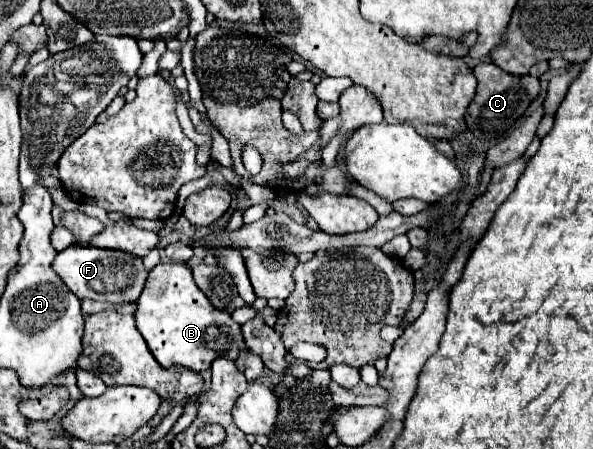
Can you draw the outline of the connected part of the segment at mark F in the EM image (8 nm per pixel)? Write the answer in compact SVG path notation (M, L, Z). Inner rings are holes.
M79 244L69 246L63 252L59 252L53 260L53 268L79 300L89 298L89 300L109 302L113 306L137 302L137 298L145 286L145 280L149 276L149 270L143 266L143 260L129 252L79 246Z

